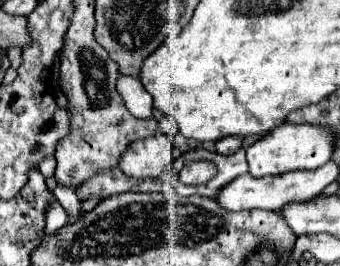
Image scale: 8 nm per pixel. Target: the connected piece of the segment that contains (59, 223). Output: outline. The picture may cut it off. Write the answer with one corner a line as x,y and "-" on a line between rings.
60,203
48,207
48,211
50,211
50,213
48,213
48,217
46,217
46,233
48,233
48,235
54,235
60,227
64,227
64,225
68,223
68,215
66,215
66,211
62,209

